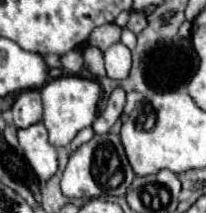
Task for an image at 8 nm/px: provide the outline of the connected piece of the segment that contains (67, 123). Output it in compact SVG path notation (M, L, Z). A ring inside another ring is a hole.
M62 75L58 79L48 81L42 89L42 103L44 103L44 127L48 129L48 139L54 147L68 147L76 133L94 123L98 101L102 95L100 83L94 79Z

